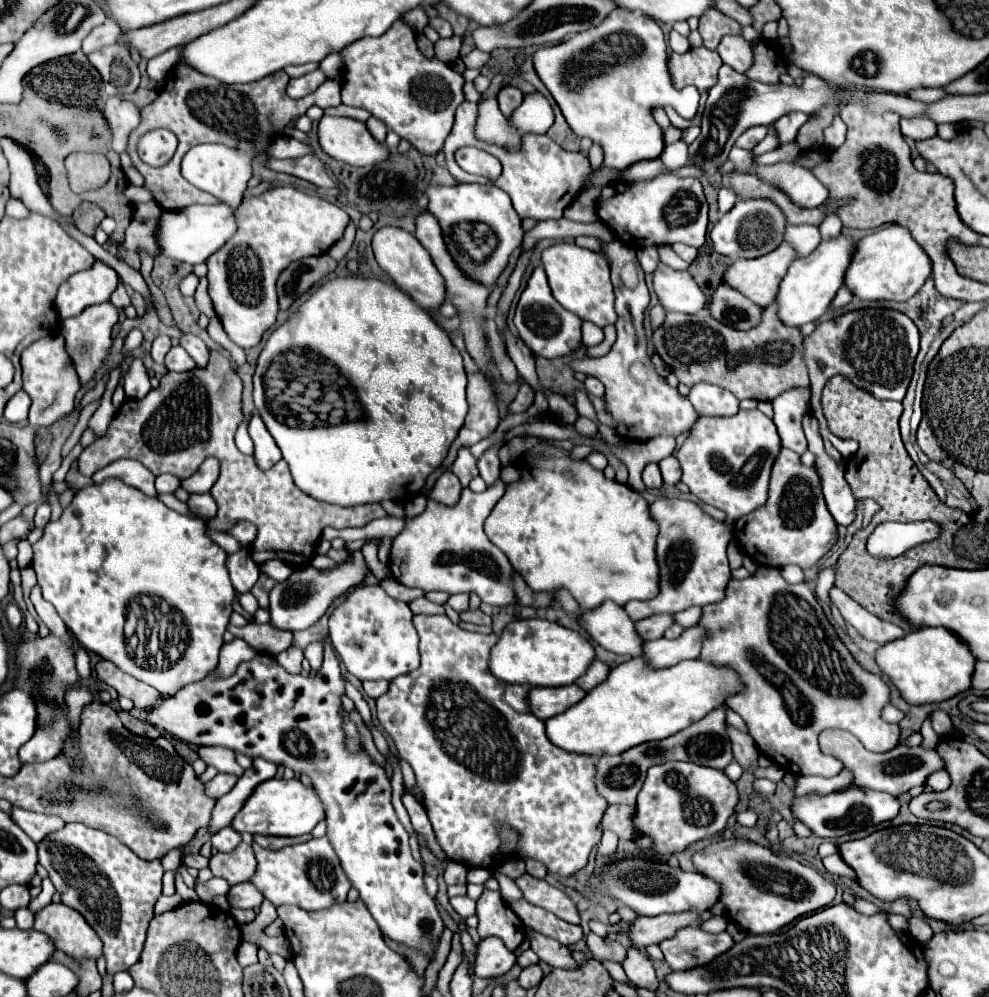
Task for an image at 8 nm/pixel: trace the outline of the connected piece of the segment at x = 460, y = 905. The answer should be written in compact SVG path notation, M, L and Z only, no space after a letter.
M453 897L453 899L451 899L451 905L453 905L453 909L455 909L463 919L475 915L475 909L477 909L477 907L475 907L477 901L473 901L473 899L469 899L469 897Z

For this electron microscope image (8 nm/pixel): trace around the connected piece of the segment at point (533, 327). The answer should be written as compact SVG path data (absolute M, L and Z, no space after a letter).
M535 267L533 275L529 277L527 287L521 293L521 299L517 303L513 321L519 331L519 337L539 357L555 359L561 355L571 355L573 351L577 351L581 347L581 319L575 317L575 313L563 309L555 301L555 297L551 295L551 287L547 283L547 275L545 275L543 267Z

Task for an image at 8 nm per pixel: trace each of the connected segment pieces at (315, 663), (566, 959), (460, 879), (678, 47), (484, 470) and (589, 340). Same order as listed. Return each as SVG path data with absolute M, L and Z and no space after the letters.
M315 641L315 643L307 645L305 659L311 663L311 669L317 671L321 667L321 663L323 663L323 641Z
M529 931L529 937L531 937L531 949L547 965L551 965L551 967L575 967L577 965L571 957L569 947L561 945L559 941L555 941L551 937L545 937L537 931Z
M447 863L445 865L445 883L447 885L465 885L465 875L467 867L461 863Z
M671 31L671 33L669 33L669 45L671 45L671 49L677 51L677 53L685 53L685 51L691 47L689 41L687 41L687 37L679 35L677 31Z
M493 445L491 449L487 449L487 451L483 453L483 461L481 461L481 457L479 457L479 461L477 461L479 475L483 477L483 481L485 481L487 485L493 485L495 479L500 476L501 462L498 457L500 447L499 445Z
M591 321L583 323L583 343L585 345L599 345L603 341L603 329L591 325Z

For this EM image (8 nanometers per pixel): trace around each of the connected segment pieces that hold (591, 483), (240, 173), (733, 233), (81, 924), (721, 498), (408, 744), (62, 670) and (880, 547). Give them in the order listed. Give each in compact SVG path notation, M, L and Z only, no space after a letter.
M537 445L535 449L531 449L529 453L537 455L539 451L545 453L545 459L537 459L529 465L527 475L521 477L521 481L511 483L507 487L507 493L499 499L499 503L495 505L495 509L491 511L491 515L485 521L485 533L487 537L499 547L503 549L503 553L507 553L513 569L517 573L521 573L521 577L527 581L527 585L533 591L555 591L557 587L565 587L571 591L571 595L577 599L581 609L593 609L599 603L603 603L605 599L615 601L617 605L625 605L631 599L653 599L659 593L659 569L657 569L657 561L655 561L655 539L657 539L657 523L651 519L649 515L649 505L647 501L633 489L629 489L627 485L621 485L613 479L605 479L605 475L597 469L593 469L591 465L587 465L585 461L577 461L571 459L563 449L557 447L549 447L549 445Z
M219 143L195 145L183 157L181 171L183 177L195 187L199 187L201 191L211 193L213 197L217 197L221 203L229 207L239 207L239 203L243 201L243 193L247 189L247 181L251 179L251 159L253 159L251 153L243 153L239 149L231 149Z
M755 199L755 201L737 201L735 207L725 213L713 227L711 231L711 241L717 253L727 255L731 259L755 259L759 255L767 255L773 249L777 249L779 243L783 243L783 233L785 233L787 221L781 209L773 205L767 199Z
M49 903L35 915L35 931L55 941L55 949L75 959L99 959L101 939L81 913L63 903Z
M739 409L731 417L699 417L687 441L677 451L683 469L681 481L695 497L725 511L725 523L731 525L767 501L769 471L779 449L777 427L759 409Z
M415 615L413 617L413 625L419 633L419 649L421 649L421 665L419 669L401 675L397 679L391 681L389 691L385 695L381 695L377 699L377 719L381 723L381 727L393 737L395 747L399 757L403 757L415 771L417 783L423 791L423 807L429 815L429 821L433 825L433 831L437 835L439 845L443 847L443 851L457 861L465 861L467 867L491 867L497 865L503 855L499 851L499 839L495 837L495 823L509 823L511 827L517 827L521 839L519 839L519 847L527 857L533 857L541 863L547 865L549 873L559 873L559 875L571 875L579 869L585 867L587 857L591 853L591 849L599 843L601 839L601 831L599 831L599 821L607 809L605 799L595 791L595 757L589 755L577 755L577 753L567 753L563 749L557 749L555 745L551 745L551 741L545 735L545 723L541 719L537 719L529 709L527 709L527 691L531 689L529 685L509 685L503 683L499 679L495 679L487 667L487 659L489 659L489 651L491 647L497 643L499 635L491 633L491 635L483 635L483 633L469 633L463 631L459 625L455 625L447 615Z
M33 587L31 602L40 619L43 619L43 623L49 627L51 635L37 637L37 639L25 639L17 643L15 687L31 693L35 707L37 707L37 733L19 749L21 763L47 761L61 753L61 747L65 745L67 737L73 731L69 717L67 717L65 693L71 685L79 681L79 673L75 669L75 641L69 635L63 619L57 615L55 607L43 599L39 587Z
M931 521L923 523L881 523L867 541L867 551L873 557L889 559L905 553L907 549L935 539L939 533L939 525Z

